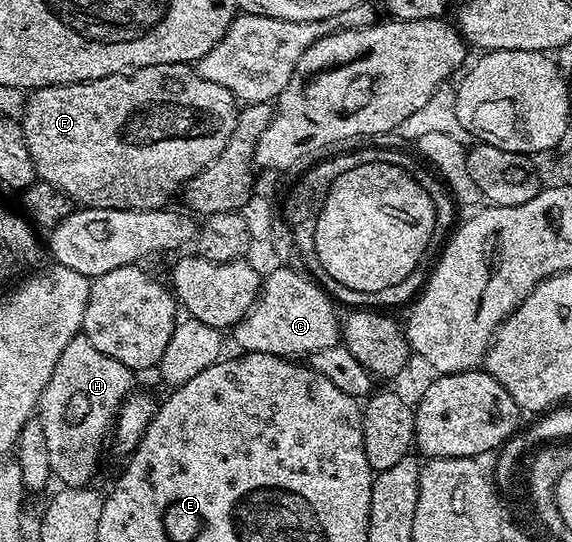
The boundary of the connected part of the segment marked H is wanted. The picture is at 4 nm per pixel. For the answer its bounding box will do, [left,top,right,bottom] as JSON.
[37,333,133,488]

